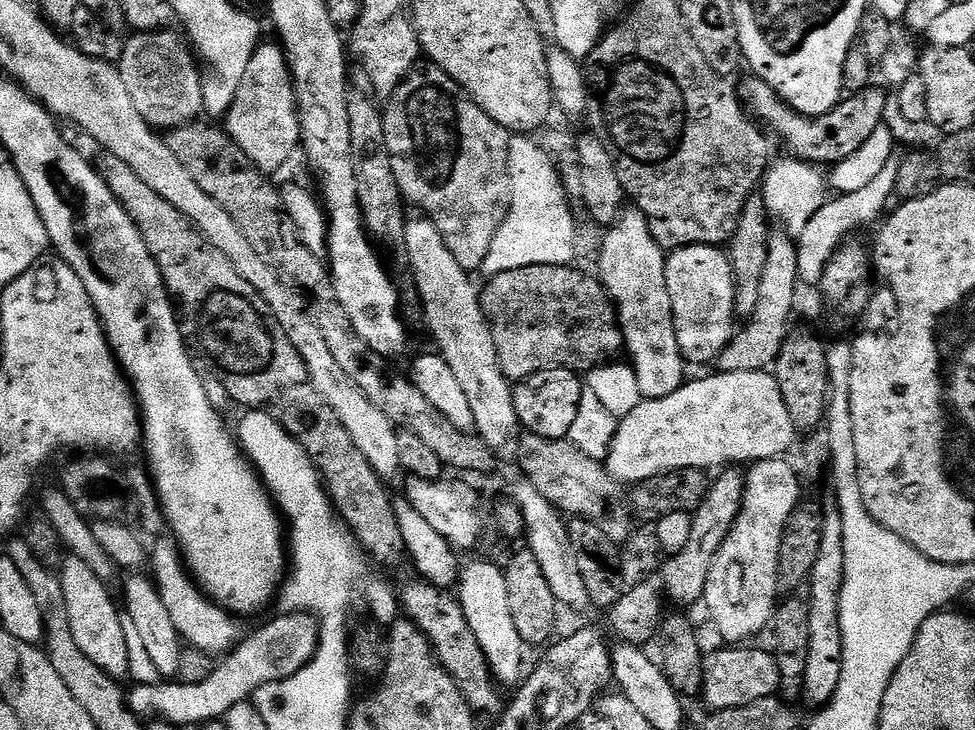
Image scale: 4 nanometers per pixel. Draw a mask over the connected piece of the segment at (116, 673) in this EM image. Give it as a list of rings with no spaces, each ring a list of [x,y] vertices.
[[[69,555],[61,563],[58,575],[62,586],[62,598],[66,598],[66,618],[70,622],[70,634],[74,634],[74,642],[78,650],[82,650],[82,654],[86,654],[86,658],[90,658],[90,662],[94,662],[94,666],[98,666],[98,670],[105,672],[110,679],[117,682],[123,681],[130,670],[130,654],[126,652],[126,634],[122,634],[121,609],[118,604],[116,609],[105,581],[100,580],[98,574],[94,574],[94,570],[90,570],[90,566],[82,562],[82,558],[73,555]]]

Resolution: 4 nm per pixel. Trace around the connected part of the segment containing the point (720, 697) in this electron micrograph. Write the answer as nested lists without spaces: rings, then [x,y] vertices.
[[[725,646],[716,653],[705,655],[702,700],[709,704],[712,712],[750,706],[759,699],[775,697],[780,692],[780,674],[775,655],[771,651],[748,647],[752,646]]]

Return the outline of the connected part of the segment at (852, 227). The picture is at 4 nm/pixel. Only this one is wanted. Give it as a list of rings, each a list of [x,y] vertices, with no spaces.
[[[893,154],[890,162],[886,162],[886,166],[873,175],[876,177],[869,184],[864,184],[861,188],[856,188],[853,192],[838,197],[837,200],[829,199],[822,206],[822,210],[818,210],[818,214],[814,214],[814,218],[810,218],[810,222],[803,228],[802,234],[795,237],[801,285],[819,285],[826,266],[832,261],[837,250],[851,237],[848,235],[858,231],[859,228],[866,227],[867,224],[874,223],[873,225],[875,225],[885,215],[884,207],[887,206],[888,199],[893,199],[898,182],[898,166],[902,166],[903,161],[903,155]]]

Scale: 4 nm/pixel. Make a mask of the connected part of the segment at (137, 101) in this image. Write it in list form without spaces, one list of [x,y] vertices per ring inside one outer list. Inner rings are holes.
[[[157,30],[132,34],[124,44],[124,53],[121,54],[120,60],[118,59],[122,82],[126,85],[126,90],[130,90],[130,98],[138,114],[142,114],[144,121],[154,130],[180,128],[183,124],[193,123],[199,117],[196,115],[204,112],[204,80],[202,72],[200,76],[199,70],[196,69],[197,57],[186,43],[185,37],[179,31],[178,33],[172,31]]]

